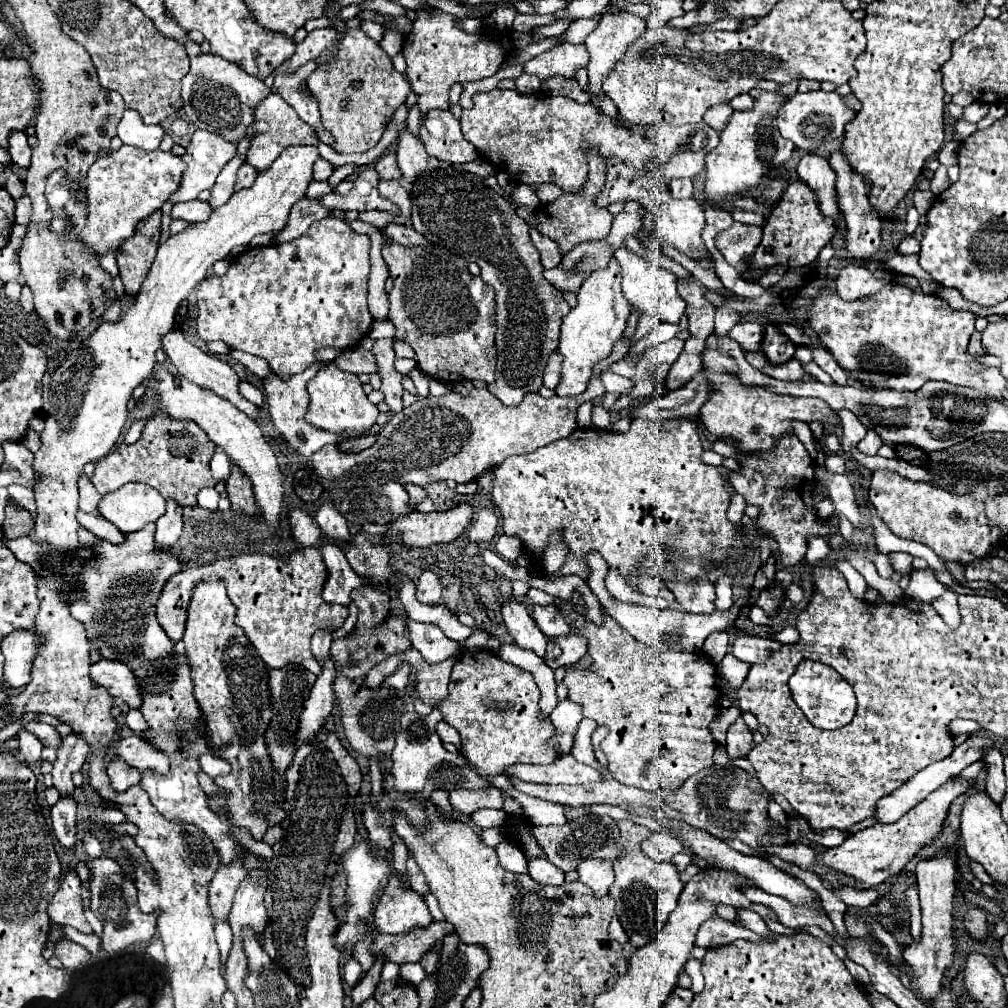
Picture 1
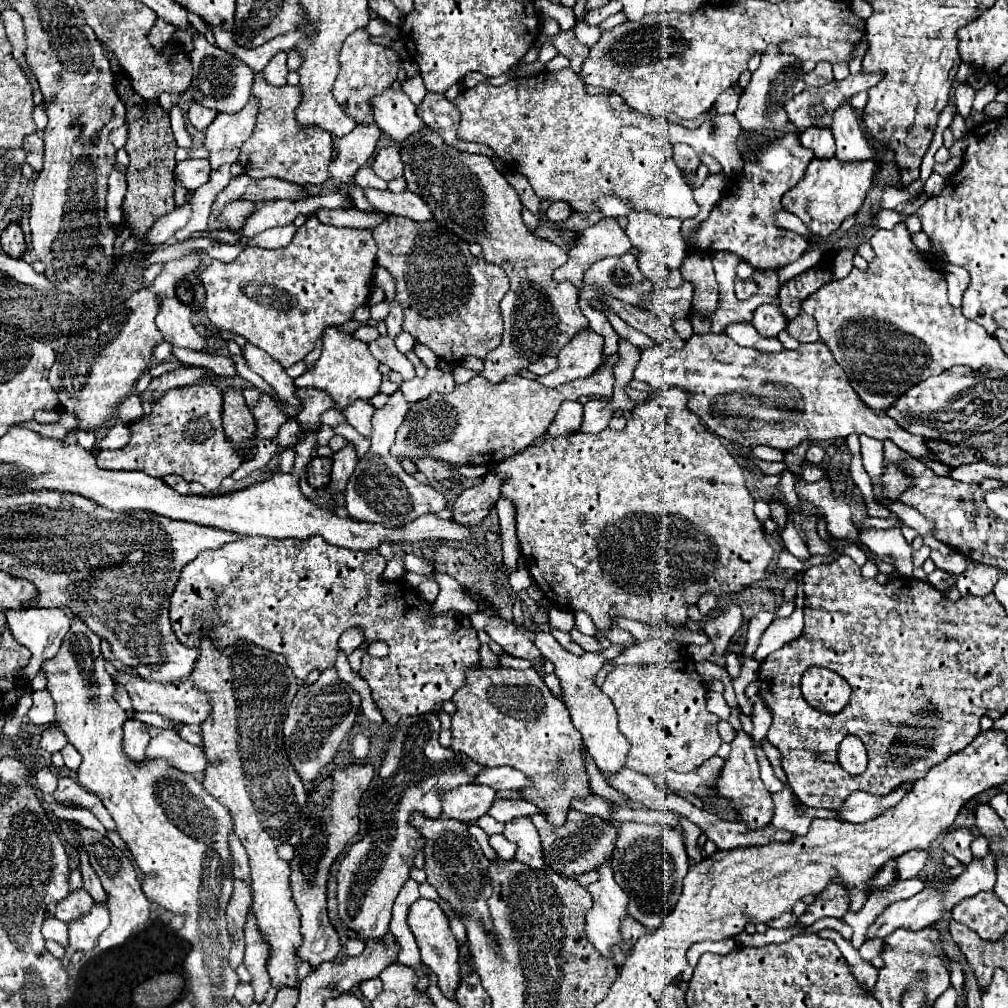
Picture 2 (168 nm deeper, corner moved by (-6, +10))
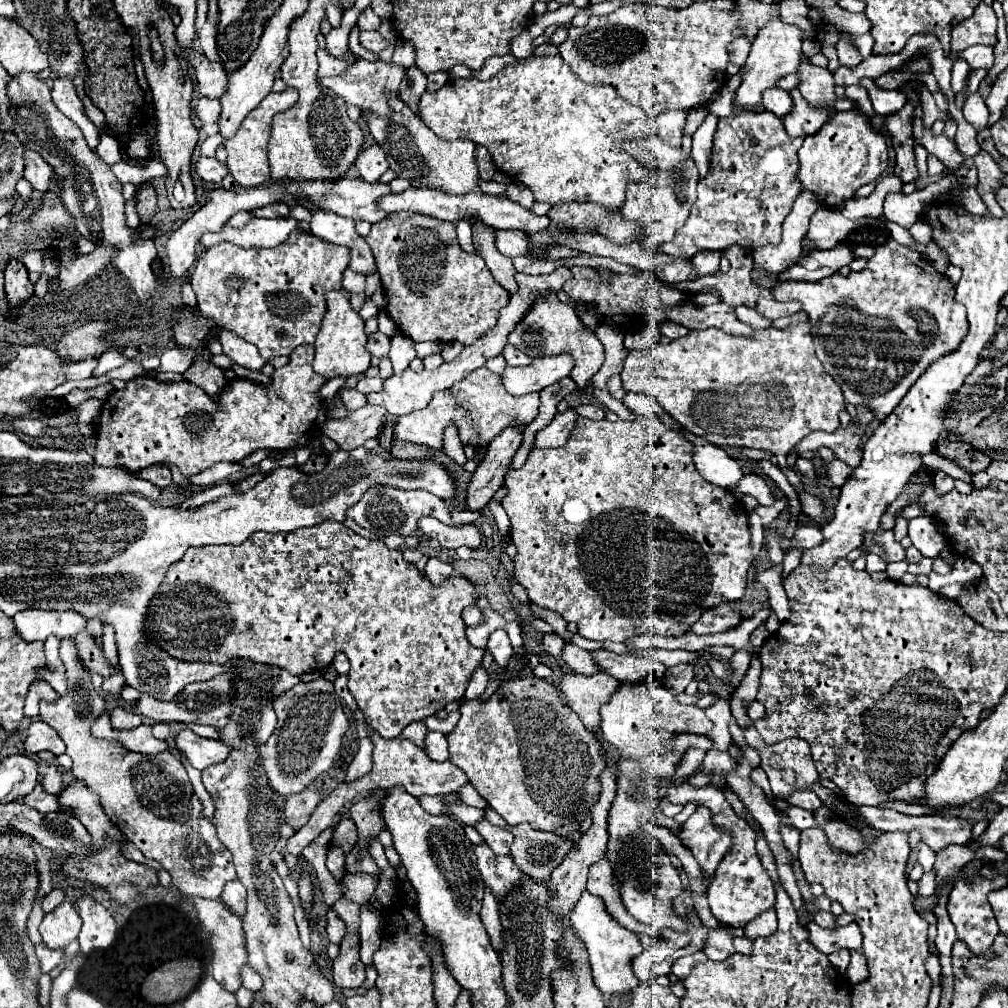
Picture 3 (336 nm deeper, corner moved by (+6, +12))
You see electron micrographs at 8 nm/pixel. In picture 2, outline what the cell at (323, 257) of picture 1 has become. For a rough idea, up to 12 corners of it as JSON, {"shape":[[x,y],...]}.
{"shape":[[315,216],[201,274],[213,326],[287,368],[373,288],[369,230]]}

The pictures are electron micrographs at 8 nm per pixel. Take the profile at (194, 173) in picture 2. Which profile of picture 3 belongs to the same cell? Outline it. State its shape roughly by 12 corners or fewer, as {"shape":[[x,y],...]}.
{"shape":[[199,158],[195,172],[219,184],[229,170],[215,158]]}

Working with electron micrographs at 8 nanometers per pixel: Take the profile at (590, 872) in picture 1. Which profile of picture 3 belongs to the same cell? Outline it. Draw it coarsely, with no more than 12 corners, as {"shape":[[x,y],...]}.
{"shape":[[583,892],[571,928],[603,994],[633,990],[643,952],[601,896]]}

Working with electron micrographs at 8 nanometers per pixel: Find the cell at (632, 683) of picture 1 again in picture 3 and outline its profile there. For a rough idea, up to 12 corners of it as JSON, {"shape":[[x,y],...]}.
{"shape":[[619,682],[599,712],[605,740],[631,760],[707,736],[701,708],[655,682]]}

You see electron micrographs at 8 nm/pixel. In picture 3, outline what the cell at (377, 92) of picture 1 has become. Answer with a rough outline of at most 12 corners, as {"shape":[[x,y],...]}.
{"shape":[[317,50],[319,78],[339,76],[359,58],[349,50],[345,58]]}

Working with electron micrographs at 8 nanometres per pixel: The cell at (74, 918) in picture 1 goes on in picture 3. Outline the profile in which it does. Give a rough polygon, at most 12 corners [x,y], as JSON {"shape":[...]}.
{"shape":[[65,900],[45,914],[39,932],[63,948],[81,928],[79,908]]}

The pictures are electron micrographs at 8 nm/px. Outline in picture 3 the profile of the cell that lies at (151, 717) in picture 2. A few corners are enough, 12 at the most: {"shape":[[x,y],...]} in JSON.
{"shape":[[184,724],[199,736],[219,740],[219,731],[212,726]]}

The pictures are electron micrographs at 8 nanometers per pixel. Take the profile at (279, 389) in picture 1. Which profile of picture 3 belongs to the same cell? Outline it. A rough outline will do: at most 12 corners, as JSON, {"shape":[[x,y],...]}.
{"shape":[[223,330],[223,354],[235,364],[261,372],[267,362],[253,344]]}

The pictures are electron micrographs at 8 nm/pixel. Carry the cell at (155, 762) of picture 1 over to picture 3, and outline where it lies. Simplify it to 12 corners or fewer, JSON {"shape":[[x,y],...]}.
{"shape":[[191,730],[175,736],[173,748],[197,770],[225,760],[231,752],[219,740]]}

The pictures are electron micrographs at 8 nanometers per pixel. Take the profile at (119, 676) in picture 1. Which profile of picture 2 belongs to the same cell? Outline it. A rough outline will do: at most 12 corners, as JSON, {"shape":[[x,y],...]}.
{"shape":[[117,672],[135,712],[201,724],[211,702],[191,680],[147,682]]}

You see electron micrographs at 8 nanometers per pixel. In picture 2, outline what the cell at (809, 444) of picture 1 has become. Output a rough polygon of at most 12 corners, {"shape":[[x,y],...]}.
{"shape":[[818,445],[809,447],[806,460],[820,465],[825,451]]}

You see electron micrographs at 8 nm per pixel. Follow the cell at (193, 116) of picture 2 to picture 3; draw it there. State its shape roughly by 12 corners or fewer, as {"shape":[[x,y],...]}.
{"shape":[[199,98],[193,110],[208,136],[218,134],[219,102]]}

